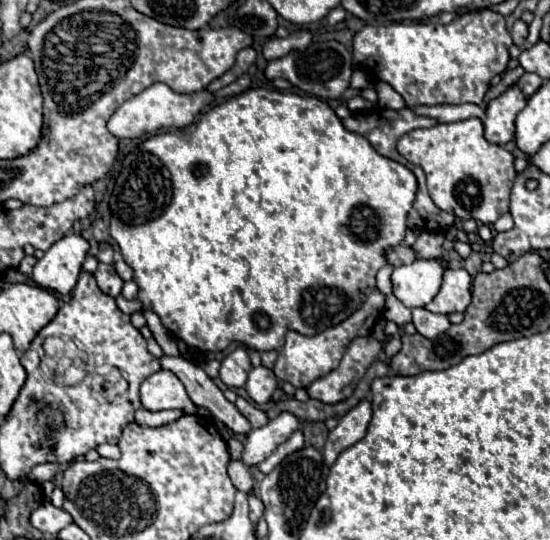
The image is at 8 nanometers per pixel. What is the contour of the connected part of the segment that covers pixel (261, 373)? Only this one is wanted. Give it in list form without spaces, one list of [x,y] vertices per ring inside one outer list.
[[[263,365],[253,367],[253,369],[249,371],[249,379],[247,379],[247,383],[245,383],[245,389],[247,389],[249,397],[251,397],[255,403],[263,405],[263,403],[269,401],[269,397],[271,397],[273,391],[277,389],[277,377],[273,375],[271,369],[267,369],[267,367],[263,367]]]

